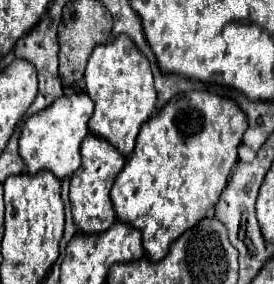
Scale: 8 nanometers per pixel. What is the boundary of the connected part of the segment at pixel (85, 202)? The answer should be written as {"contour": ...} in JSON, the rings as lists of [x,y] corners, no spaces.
{"contour":[[[87,134],[81,144],[81,158],[83,158],[81,168],[71,176],[71,190],[69,190],[73,220],[81,232],[97,234],[97,232],[111,228],[111,224],[115,224],[115,220],[117,220],[113,202],[109,198],[109,190],[113,186],[115,176],[119,174],[119,170],[125,164],[125,156],[113,144],[109,144],[105,138]]]}

